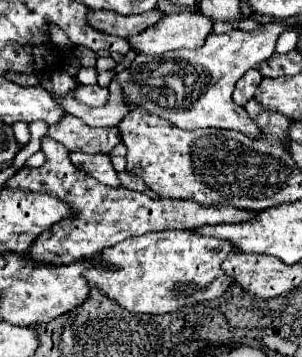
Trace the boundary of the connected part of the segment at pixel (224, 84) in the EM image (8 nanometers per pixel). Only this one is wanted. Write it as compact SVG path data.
M266 23L258 31L246 33L232 29L228 33L210 33L202 47L194 51L168 51L162 55L136 55L136 59L124 69L112 75L120 83L122 95L154 115L182 127L214 127L214 129L238 129L250 137L258 137L260 131L246 115L244 107L232 101L236 81L268 59L274 53L278 35L286 29L284 23Z

